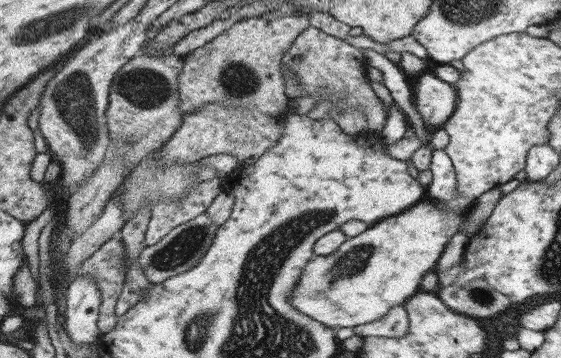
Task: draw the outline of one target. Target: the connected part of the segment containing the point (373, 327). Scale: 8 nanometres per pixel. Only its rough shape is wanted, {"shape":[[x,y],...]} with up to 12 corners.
{"shape":[[404,305],[352,328],[354,336],[401,338],[407,335]]}

